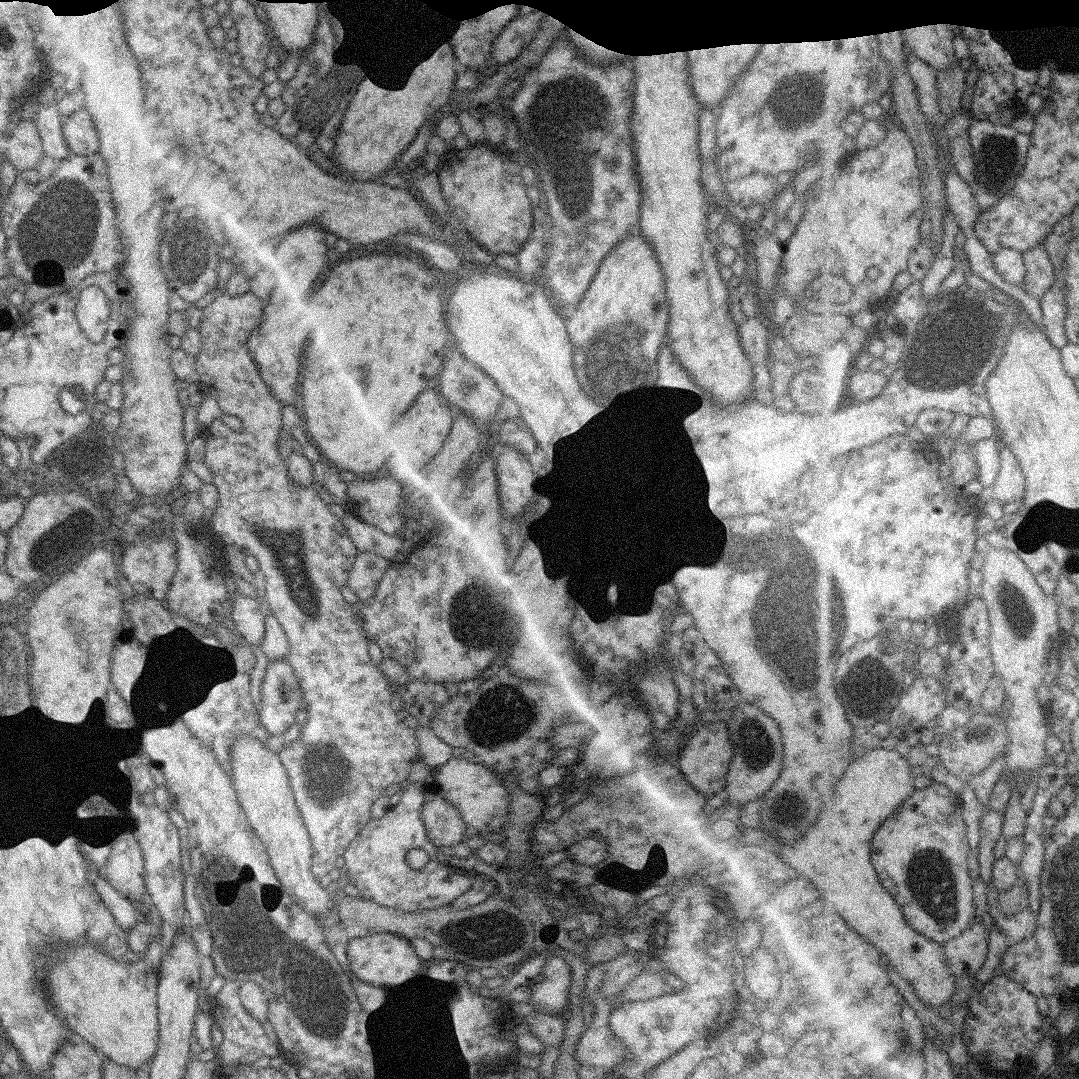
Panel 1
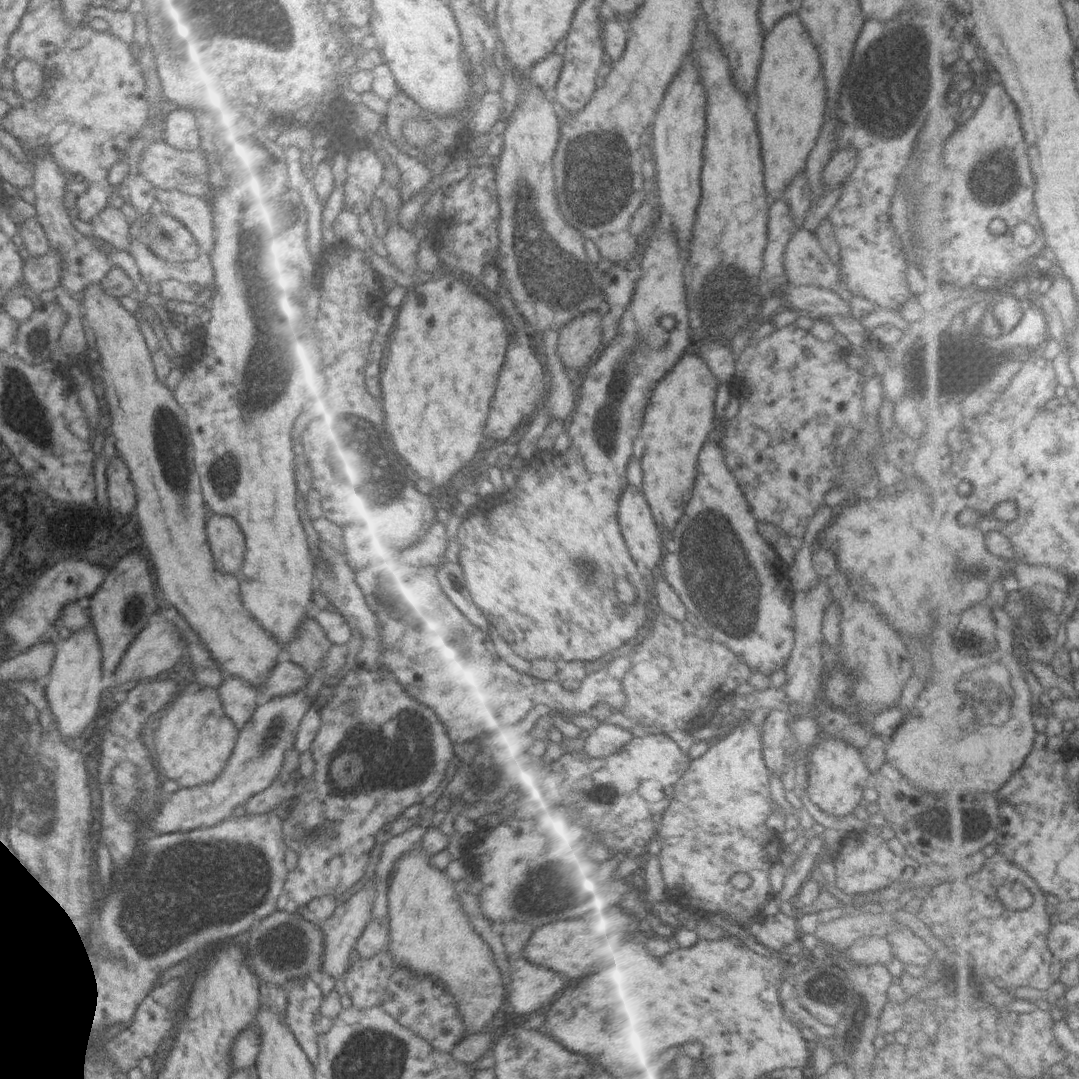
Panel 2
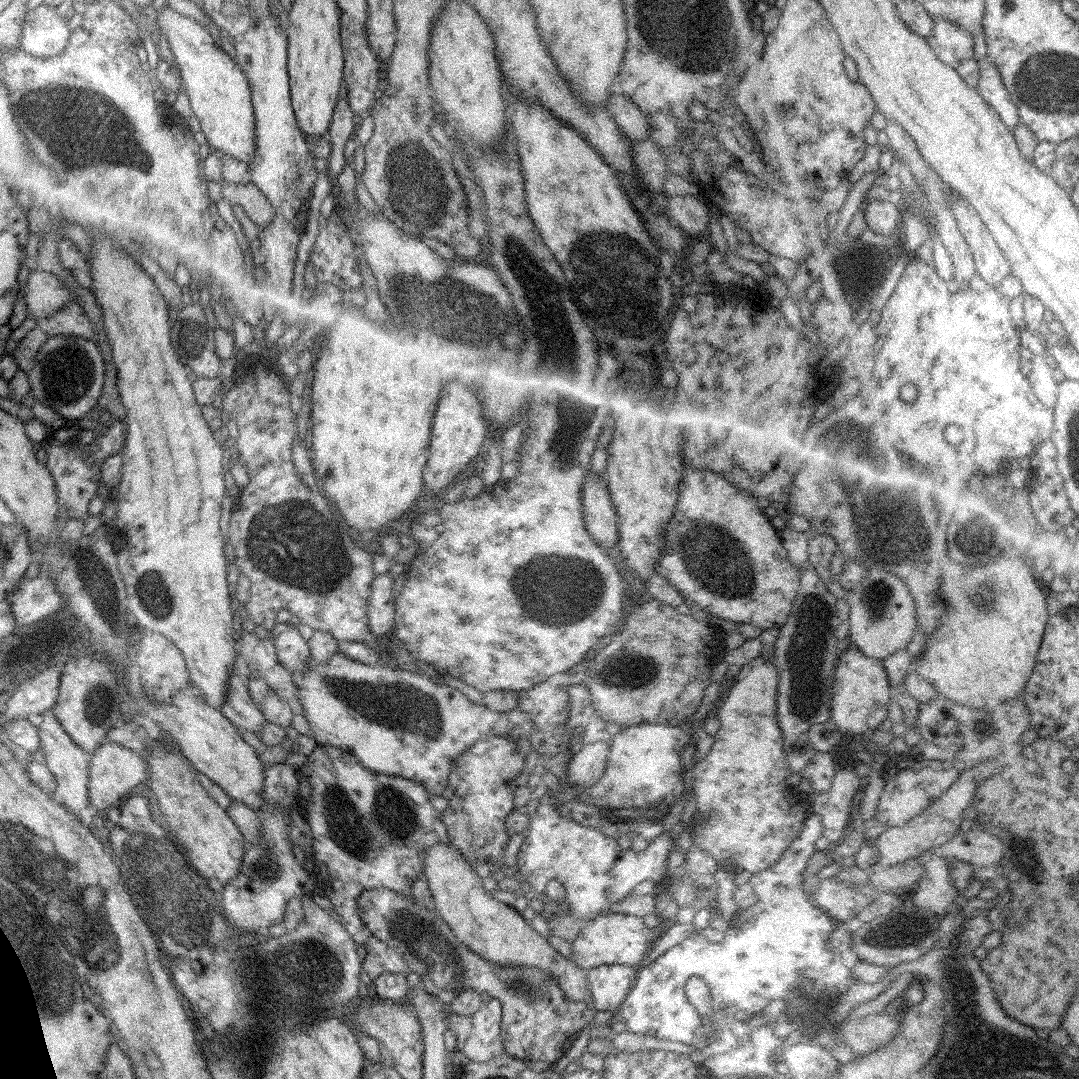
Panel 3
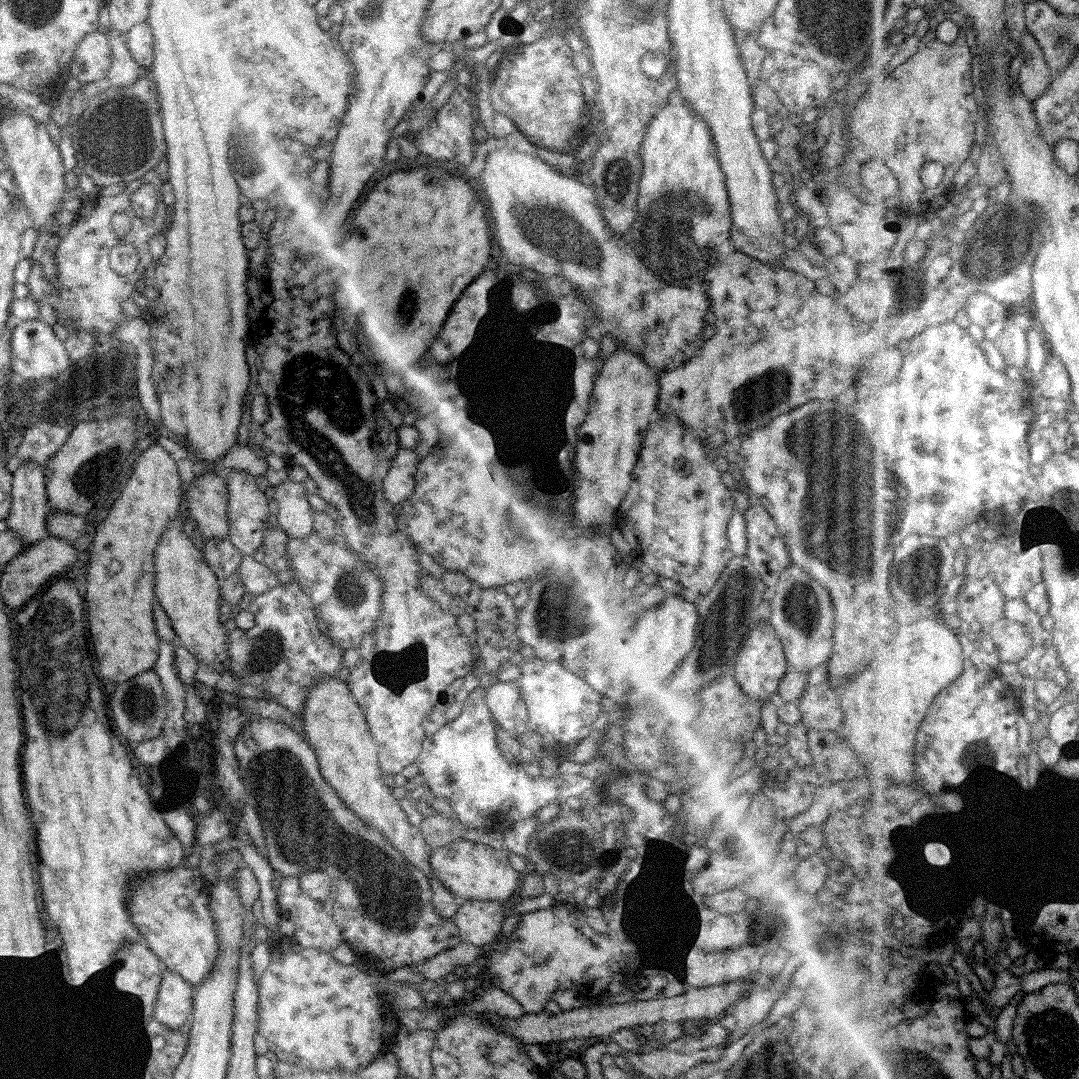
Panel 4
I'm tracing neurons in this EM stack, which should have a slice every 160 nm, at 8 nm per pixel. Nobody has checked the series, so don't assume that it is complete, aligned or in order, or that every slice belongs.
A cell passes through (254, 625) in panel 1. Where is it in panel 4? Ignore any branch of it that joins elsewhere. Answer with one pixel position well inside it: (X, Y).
(295, 515)

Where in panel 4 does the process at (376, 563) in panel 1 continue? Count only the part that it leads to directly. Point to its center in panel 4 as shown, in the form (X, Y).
(399, 485)

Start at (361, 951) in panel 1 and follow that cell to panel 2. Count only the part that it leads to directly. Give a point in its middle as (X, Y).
(578, 948)

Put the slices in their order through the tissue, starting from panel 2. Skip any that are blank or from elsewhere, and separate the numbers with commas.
2, 3, 4, 1

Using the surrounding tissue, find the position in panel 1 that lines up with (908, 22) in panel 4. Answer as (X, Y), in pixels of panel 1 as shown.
(857, 131)

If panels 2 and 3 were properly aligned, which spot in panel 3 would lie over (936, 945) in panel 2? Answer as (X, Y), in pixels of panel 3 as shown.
(1013, 838)

